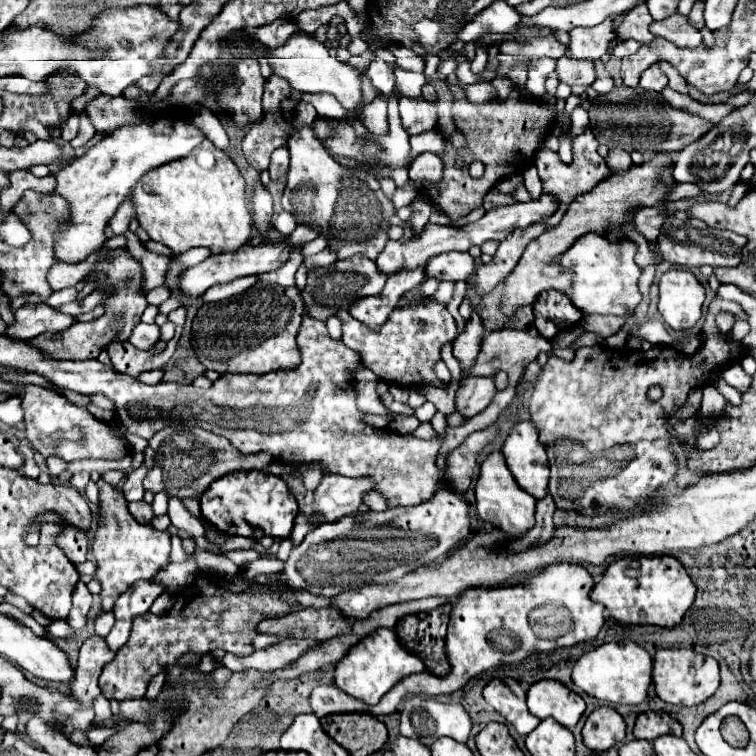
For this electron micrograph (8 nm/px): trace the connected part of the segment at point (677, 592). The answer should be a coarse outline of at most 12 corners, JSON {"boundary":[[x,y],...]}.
{"boundary":[[671,557],[619,559],[591,589],[623,625],[675,627],[695,585]]}

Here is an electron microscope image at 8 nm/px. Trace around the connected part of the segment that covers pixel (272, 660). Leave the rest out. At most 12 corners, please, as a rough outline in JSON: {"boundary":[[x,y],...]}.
{"boundary":[[283,639],[237,657],[225,653],[231,671],[277,671],[319,643]]}

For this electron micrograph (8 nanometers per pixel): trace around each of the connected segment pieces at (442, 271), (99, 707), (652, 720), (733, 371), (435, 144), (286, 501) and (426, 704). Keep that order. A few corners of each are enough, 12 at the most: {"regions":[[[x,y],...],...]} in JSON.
{"regions":[[[443,253],[427,261],[427,277],[467,281],[475,273],[469,253]],[[103,695],[95,697],[95,721],[111,715],[109,701]],[[665,711],[637,717],[637,739],[653,741],[667,733],[681,735],[681,725]],[[729,363],[723,379],[737,391],[751,387],[751,377],[741,363]],[[413,135],[411,159],[419,153],[443,153],[443,135]],[[231,473],[201,495],[219,531],[287,539],[299,509],[281,477]],[[405,699],[399,729],[427,747],[465,743],[471,719],[459,703]]]}

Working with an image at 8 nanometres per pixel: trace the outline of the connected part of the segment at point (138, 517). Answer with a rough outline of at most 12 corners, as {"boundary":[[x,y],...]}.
{"boundary":[[145,501],[129,503],[137,523],[149,525],[153,515]]}

